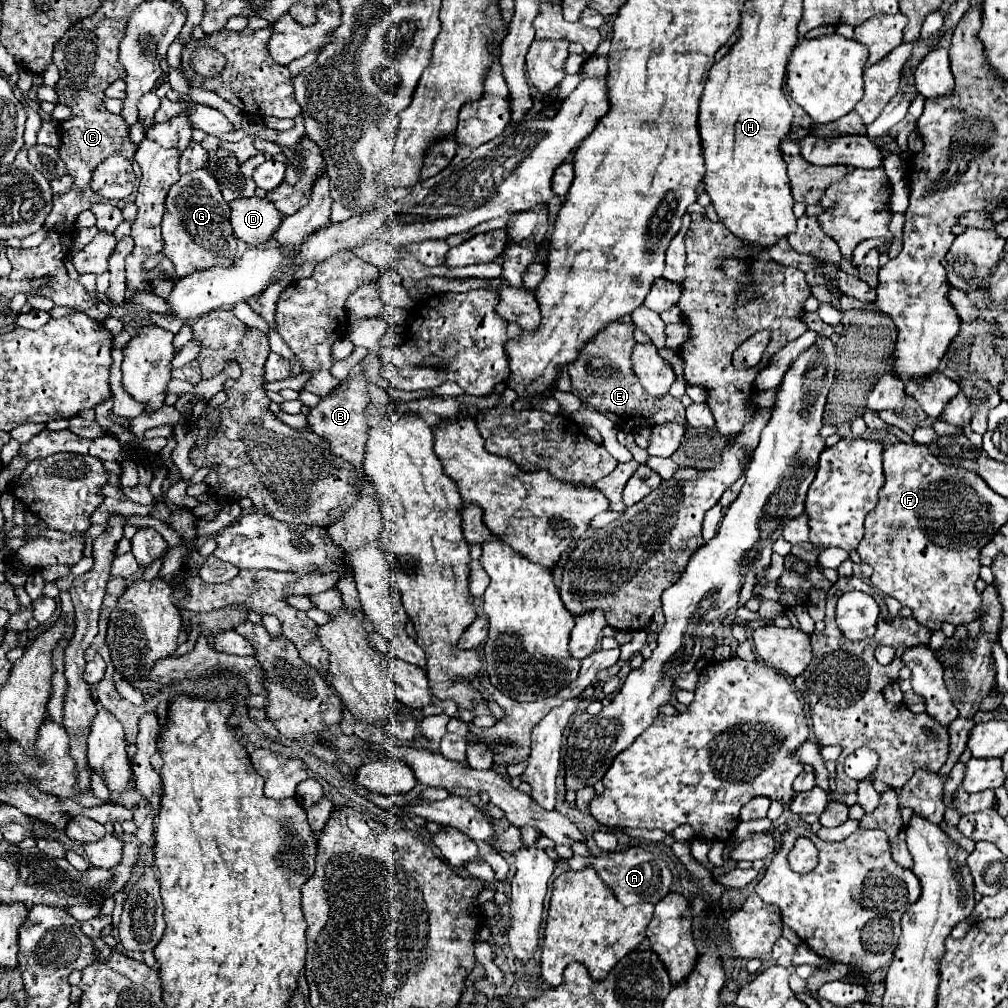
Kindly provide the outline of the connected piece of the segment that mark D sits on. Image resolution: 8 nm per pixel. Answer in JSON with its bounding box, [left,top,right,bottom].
[229,199,283,245]

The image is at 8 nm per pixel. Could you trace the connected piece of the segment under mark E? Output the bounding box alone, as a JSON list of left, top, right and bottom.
[567,321,687,433]

